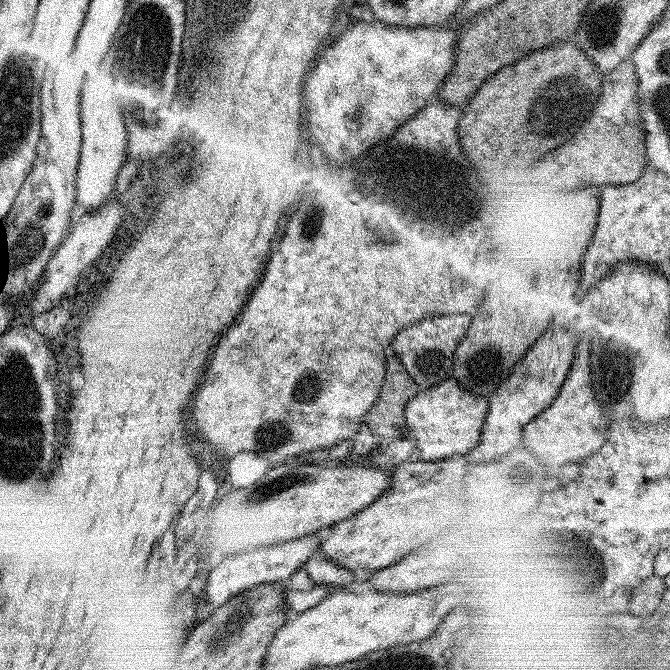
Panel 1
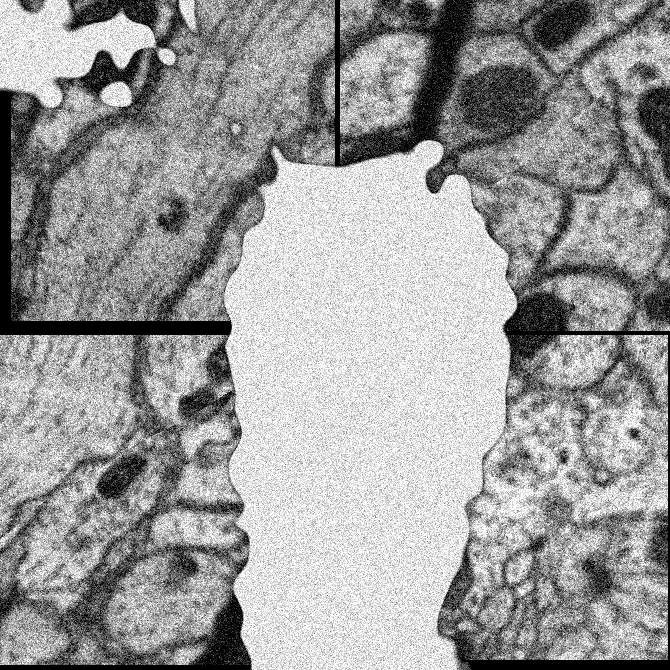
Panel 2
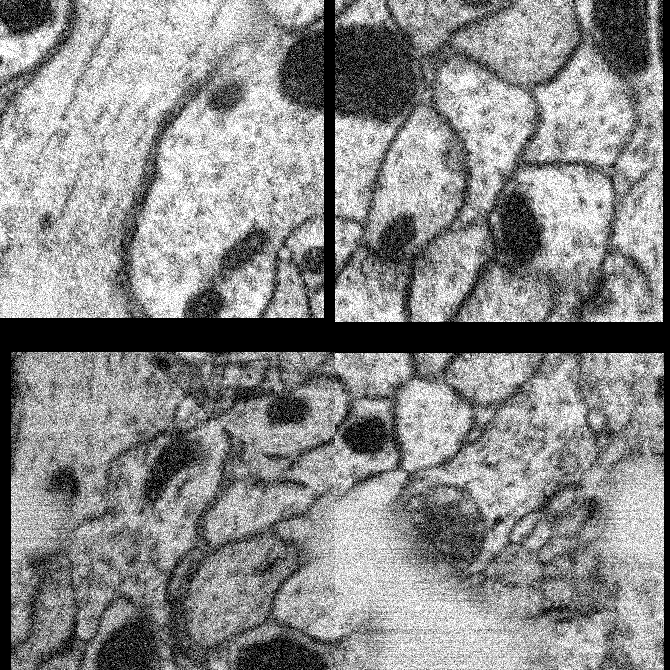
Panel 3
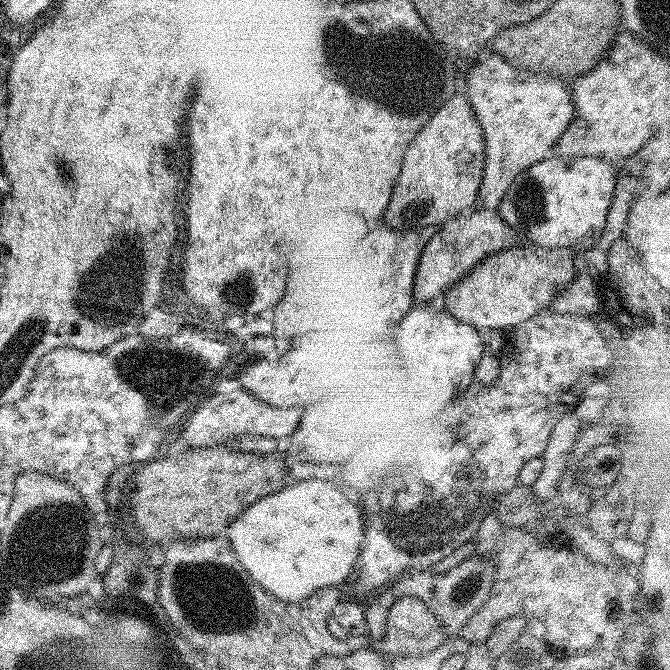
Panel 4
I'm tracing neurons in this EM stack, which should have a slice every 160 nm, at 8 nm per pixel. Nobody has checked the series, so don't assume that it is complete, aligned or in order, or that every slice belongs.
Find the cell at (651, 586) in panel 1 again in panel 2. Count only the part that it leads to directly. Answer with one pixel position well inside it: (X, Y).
(496, 614)

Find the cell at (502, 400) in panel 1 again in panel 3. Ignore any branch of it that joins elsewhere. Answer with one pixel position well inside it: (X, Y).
(441, 277)

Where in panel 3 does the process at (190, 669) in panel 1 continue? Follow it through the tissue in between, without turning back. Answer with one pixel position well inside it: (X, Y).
(232, 590)

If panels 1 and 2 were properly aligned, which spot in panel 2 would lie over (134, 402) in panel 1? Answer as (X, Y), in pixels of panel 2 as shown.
(64, 360)

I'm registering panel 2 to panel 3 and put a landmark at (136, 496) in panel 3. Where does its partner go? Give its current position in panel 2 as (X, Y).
(112, 473)

